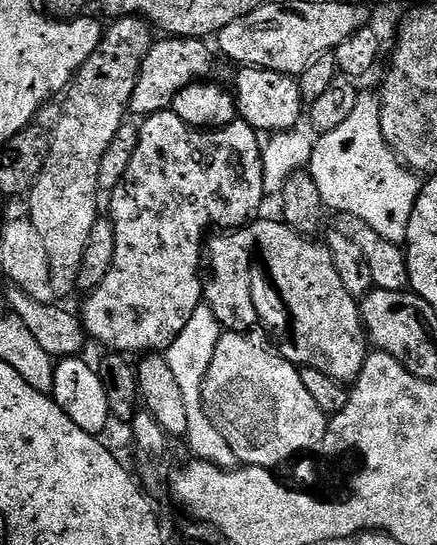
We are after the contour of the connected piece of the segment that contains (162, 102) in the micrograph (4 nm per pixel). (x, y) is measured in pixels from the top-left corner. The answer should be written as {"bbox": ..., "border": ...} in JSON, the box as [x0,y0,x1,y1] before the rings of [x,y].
{"bbox":[129,37,214,117],"border":[[[162,37],[151,45],[148,57],[144,57],[142,68],[138,73],[136,87],[130,97],[129,110],[133,114],[135,111],[138,117],[171,110],[174,99],[185,87],[213,76],[210,74],[214,71],[214,59],[204,44],[202,39]]]}

